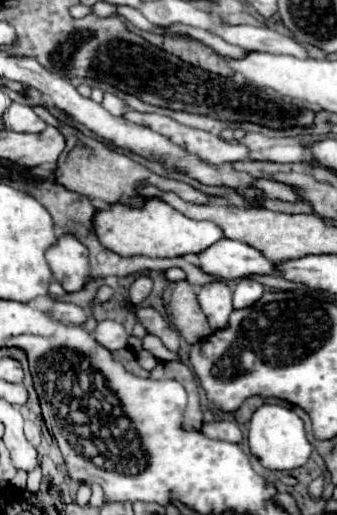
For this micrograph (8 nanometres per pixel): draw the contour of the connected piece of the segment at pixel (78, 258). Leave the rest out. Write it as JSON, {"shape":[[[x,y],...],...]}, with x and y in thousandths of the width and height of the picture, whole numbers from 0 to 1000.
{"shape":[[[178,460],[172,472],[136,487],[136,507],[160,530],[160,542],[202,569],[237,565],[273,542],[261,483],[226,460]]]}

